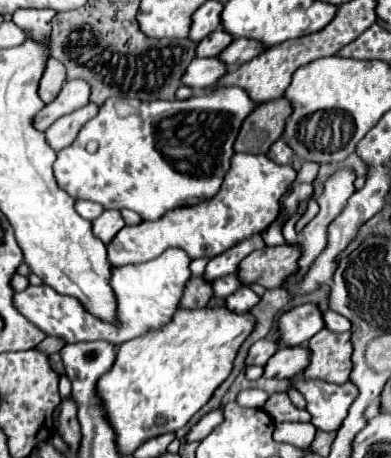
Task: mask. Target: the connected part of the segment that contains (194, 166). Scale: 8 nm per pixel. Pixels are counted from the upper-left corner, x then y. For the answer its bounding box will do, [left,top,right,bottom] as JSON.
[54,87,256,221]

